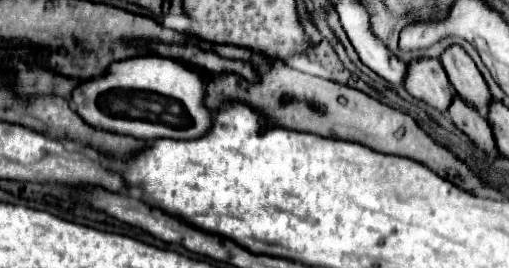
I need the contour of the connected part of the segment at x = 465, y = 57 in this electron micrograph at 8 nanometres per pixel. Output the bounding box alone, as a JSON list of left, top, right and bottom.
[440,45,490,111]

